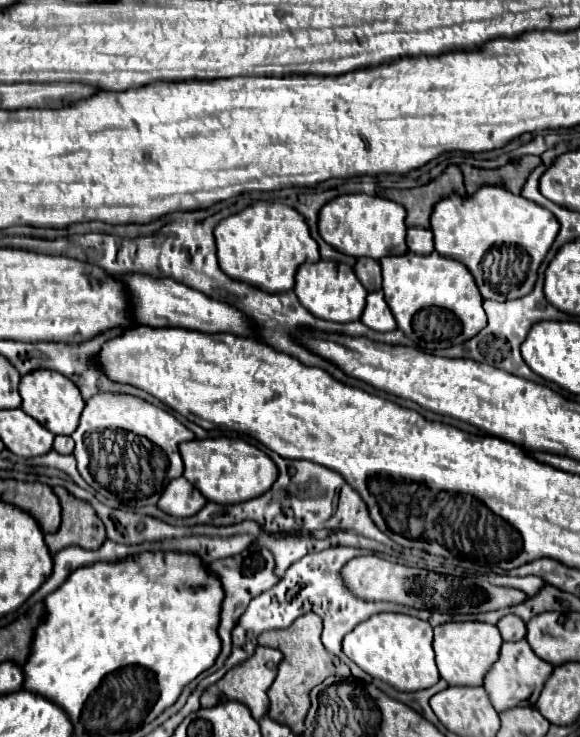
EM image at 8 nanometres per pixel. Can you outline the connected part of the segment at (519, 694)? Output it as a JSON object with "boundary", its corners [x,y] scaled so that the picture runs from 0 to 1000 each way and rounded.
{"boundary":[[[907,867],[890,870],[890,872],[869,872],[866,883],[862,883],[862,894],[848,902],[848,908],[838,913],[834,919],[834,935],[852,957],[852,962],[860,969],[872,962],[893,959],[900,954],[907,957],[921,957],[928,951],[928,943],[941,927],[941,921],[948,919],[948,913],[955,910],[955,902],[931,894],[917,878],[910,875]]]}

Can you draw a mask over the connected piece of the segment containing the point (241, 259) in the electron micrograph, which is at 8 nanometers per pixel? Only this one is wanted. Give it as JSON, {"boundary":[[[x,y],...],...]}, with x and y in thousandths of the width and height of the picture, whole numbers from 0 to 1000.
{"boundary":[[[438,275],[421,286],[383,297],[369,311],[369,322],[379,365],[393,376],[438,387],[452,395],[500,395],[507,389],[510,365],[521,357],[552,354],[548,330],[534,322],[524,294],[486,275]]]}

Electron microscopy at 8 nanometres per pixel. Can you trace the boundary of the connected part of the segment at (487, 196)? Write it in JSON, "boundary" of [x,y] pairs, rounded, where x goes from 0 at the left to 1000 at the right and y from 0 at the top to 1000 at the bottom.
{"boundary":[[[852,251],[828,254],[814,267],[783,265],[783,267],[769,267],[755,273],[741,294],[741,308],[748,316],[752,341],[759,346],[797,354],[810,365],[831,403],[848,406],[848,408],[897,406],[917,395],[924,384],[924,368],[966,313],[962,297],[945,284],[897,265],[883,265],[869,254],[852,254]]]}

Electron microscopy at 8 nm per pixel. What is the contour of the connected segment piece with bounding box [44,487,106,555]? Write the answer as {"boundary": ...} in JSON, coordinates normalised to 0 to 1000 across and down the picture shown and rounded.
{"boundary":[[[93,661],[93,669],[107,685],[107,712],[100,723],[83,723],[76,729],[86,750],[93,753],[121,739],[134,739],[141,745],[169,745],[183,731],[183,718],[159,685],[131,677],[110,661]]]}

